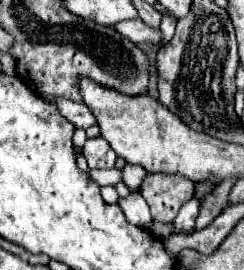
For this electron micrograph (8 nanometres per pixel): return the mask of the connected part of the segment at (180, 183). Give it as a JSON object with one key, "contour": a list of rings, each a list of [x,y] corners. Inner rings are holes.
{"contour":[[[147,173],[139,193],[151,207],[155,221],[173,223],[179,207],[195,195],[195,183],[183,175]]]}

